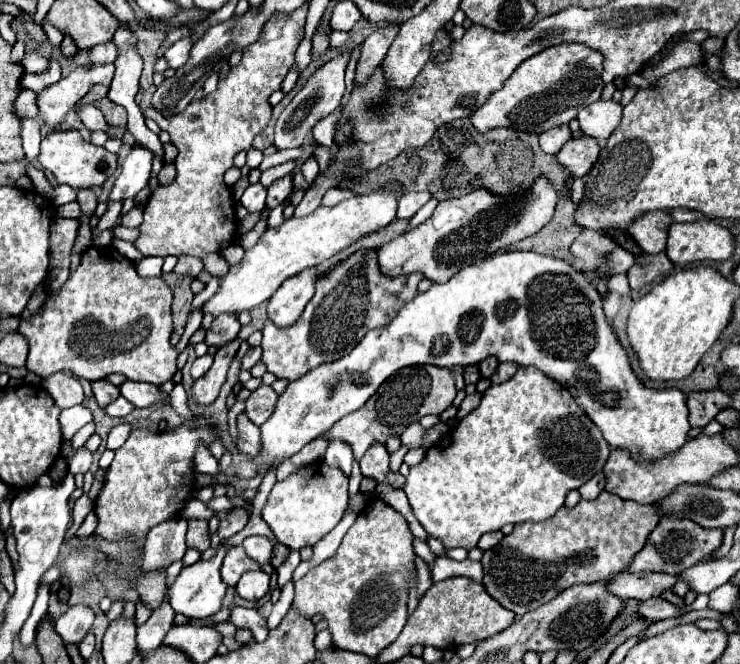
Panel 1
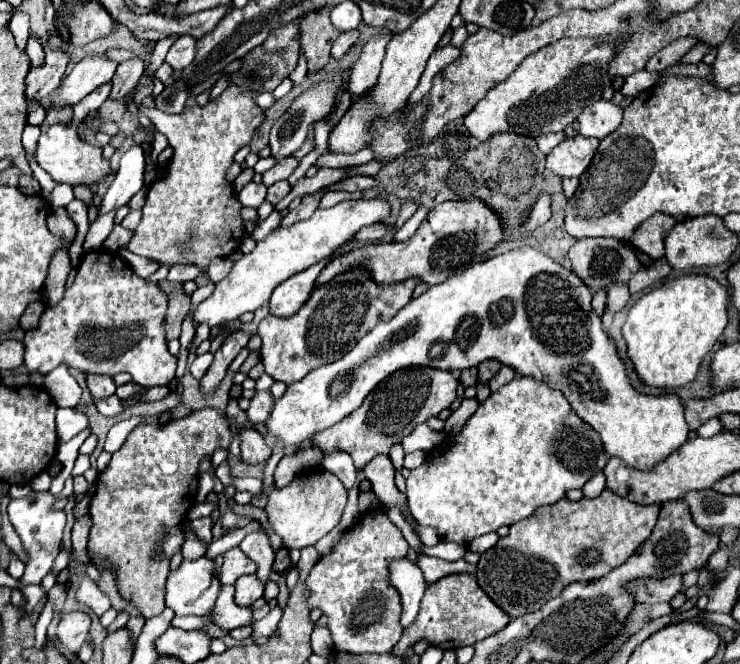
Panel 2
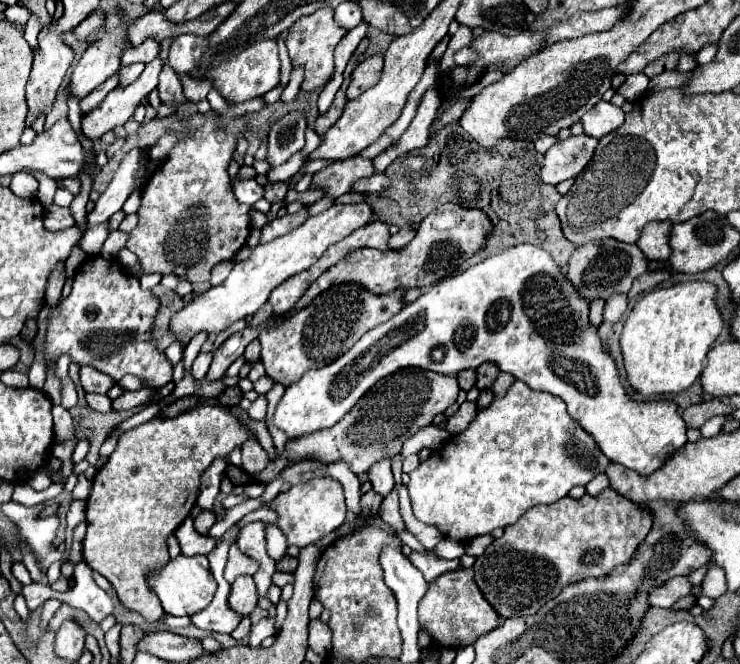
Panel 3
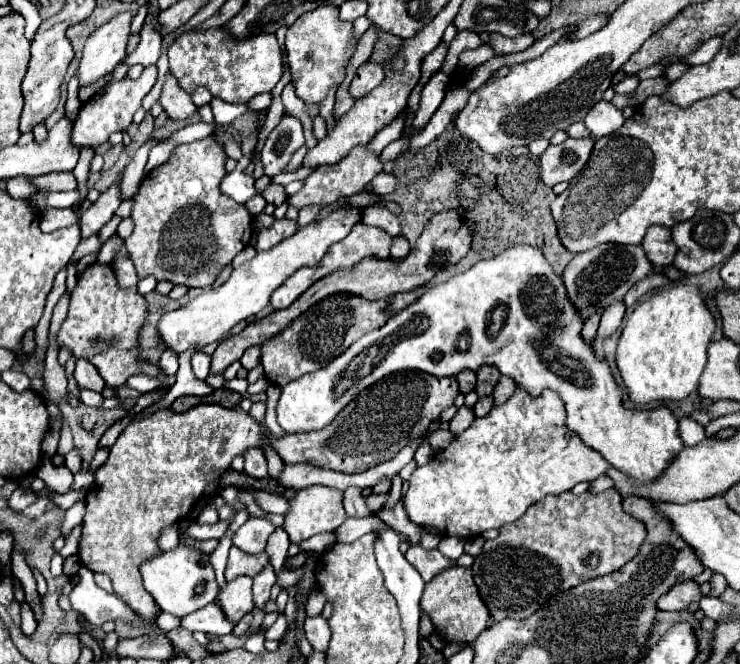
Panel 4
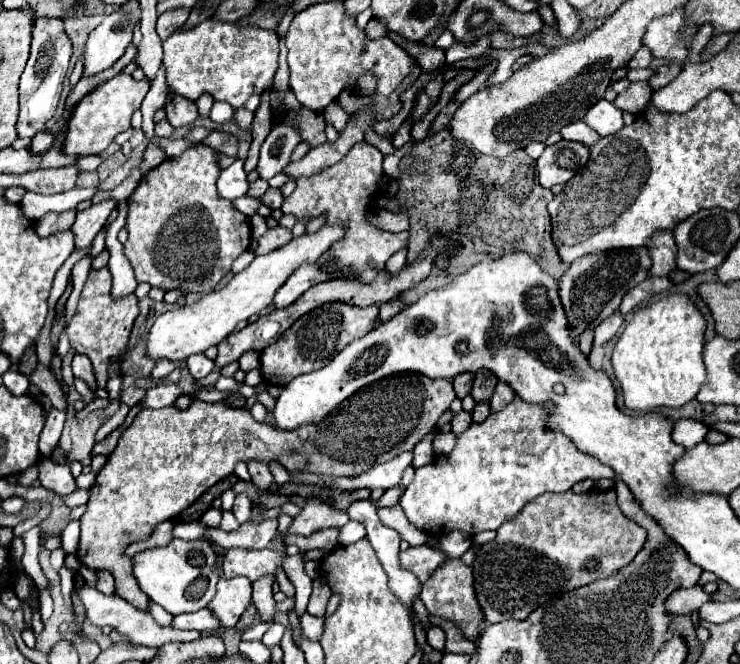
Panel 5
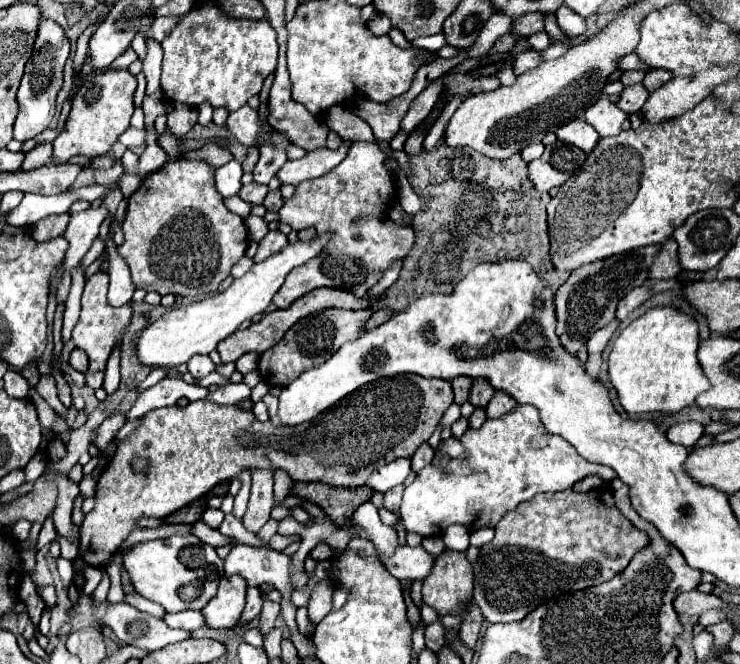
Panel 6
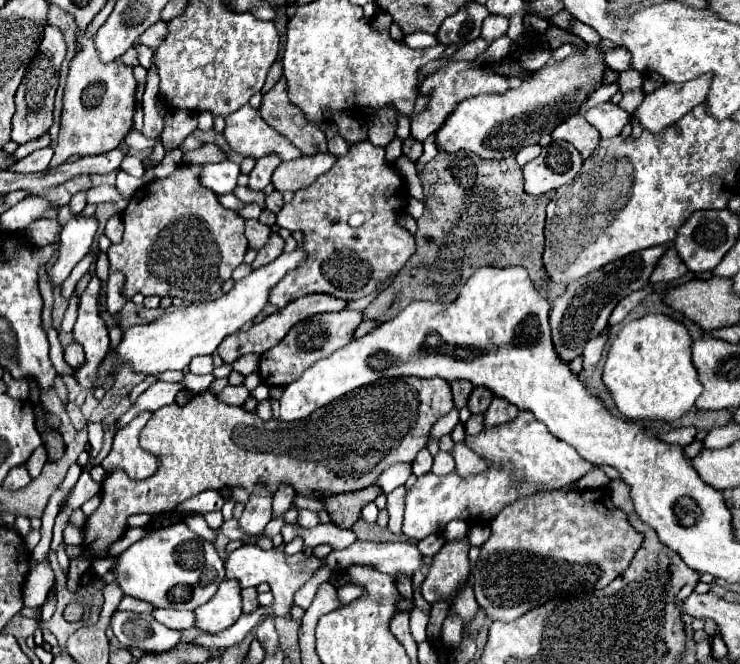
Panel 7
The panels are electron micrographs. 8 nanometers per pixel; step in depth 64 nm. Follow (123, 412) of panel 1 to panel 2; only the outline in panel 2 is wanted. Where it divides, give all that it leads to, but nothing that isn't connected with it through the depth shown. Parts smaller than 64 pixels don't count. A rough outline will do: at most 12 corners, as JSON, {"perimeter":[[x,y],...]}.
{"perimeter":[[122,398],[96,400],[96,408],[104,416],[122,414],[128,406]]}

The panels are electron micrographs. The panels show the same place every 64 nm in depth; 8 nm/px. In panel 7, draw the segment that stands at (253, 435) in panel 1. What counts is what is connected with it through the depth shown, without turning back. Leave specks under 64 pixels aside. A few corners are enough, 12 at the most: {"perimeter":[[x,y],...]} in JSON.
{"perimeter":[[264,484],[250,494],[238,522],[262,534],[272,518],[272,494]]}

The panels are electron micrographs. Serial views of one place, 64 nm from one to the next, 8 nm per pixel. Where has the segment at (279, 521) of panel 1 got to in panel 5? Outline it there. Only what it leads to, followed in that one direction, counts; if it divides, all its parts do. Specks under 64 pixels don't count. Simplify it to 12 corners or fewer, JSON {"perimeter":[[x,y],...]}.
{"perimeter":[[306,496],[288,532],[310,536],[342,528],[348,514]]}

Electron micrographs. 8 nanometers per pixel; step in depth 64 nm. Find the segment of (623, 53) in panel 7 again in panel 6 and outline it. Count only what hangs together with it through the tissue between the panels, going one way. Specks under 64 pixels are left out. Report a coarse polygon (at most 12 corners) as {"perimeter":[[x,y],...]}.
{"perimeter":[[630,54],[620,62],[620,70],[650,70],[640,64],[638,54]]}

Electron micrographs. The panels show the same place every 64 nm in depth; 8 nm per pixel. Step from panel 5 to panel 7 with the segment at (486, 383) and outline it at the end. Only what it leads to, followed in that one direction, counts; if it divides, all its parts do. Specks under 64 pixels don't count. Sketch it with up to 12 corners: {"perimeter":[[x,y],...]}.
{"perimeter":[[484,386],[470,394],[468,408],[472,414],[484,414],[494,394]]}

